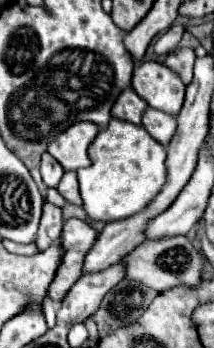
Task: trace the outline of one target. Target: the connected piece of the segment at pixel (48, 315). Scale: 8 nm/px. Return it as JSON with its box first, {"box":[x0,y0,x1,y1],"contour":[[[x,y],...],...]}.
{"box":[42,295,60,329],"contour":[[[47,295],[44,298],[44,303],[42,305],[45,319],[47,322],[48,329],[51,329],[56,324],[56,313],[60,309],[60,303],[52,301],[52,299]]]}

